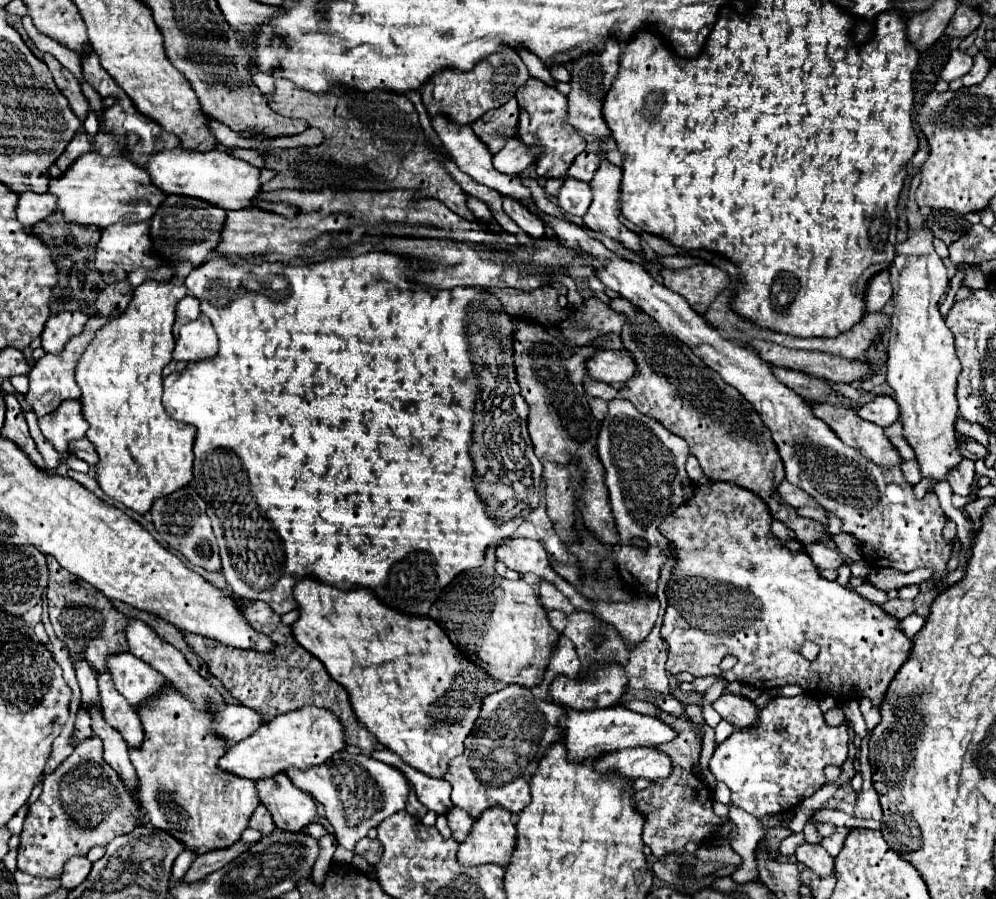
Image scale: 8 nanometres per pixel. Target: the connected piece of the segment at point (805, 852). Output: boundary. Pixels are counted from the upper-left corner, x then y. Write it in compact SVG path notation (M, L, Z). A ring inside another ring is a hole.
M802 845L796 849L796 859L810 867L818 877L836 877L834 857L822 845Z

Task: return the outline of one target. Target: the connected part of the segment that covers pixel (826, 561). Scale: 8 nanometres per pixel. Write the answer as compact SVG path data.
M812 543L806 547L806 553L810 555L812 563L818 569L835 569L837 570L845 559L833 548L824 545L824 543Z

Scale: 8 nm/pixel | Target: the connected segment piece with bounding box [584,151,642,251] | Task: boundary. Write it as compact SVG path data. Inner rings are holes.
M602 151L600 153L600 169L596 171L594 179L590 181L590 189L592 189L592 205L588 209L588 213L584 215L584 225L594 229L594 231L600 231L602 235L610 237L610 239L616 239L620 241L626 249L632 249L632 251L640 251L640 239L636 233L628 231L620 219L616 217L618 215L618 197L620 197L620 167L612 165L608 159L606 159L606 153Z

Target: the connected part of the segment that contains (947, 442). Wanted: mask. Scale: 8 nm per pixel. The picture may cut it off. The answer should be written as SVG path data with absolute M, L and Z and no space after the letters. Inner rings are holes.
M926 227L910 233L908 239L896 247L896 257L888 269L894 287L894 313L886 375L900 407L904 437L916 451L922 477L944 479L962 459L956 449L958 441L954 431L954 421L958 417L956 377L960 373L960 361L954 353L954 335L938 311L938 301L946 293L950 279L944 261L932 247L932 239L934 235Z

